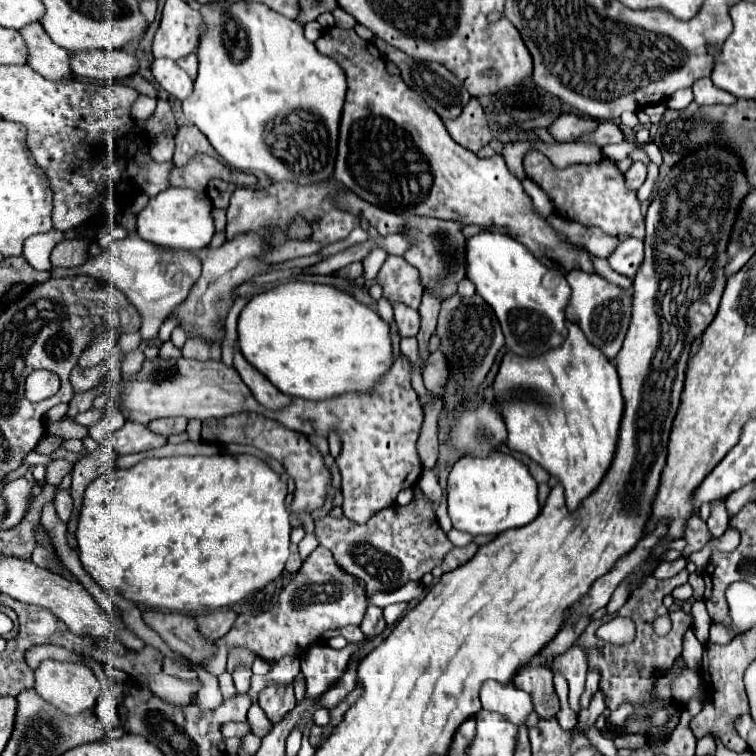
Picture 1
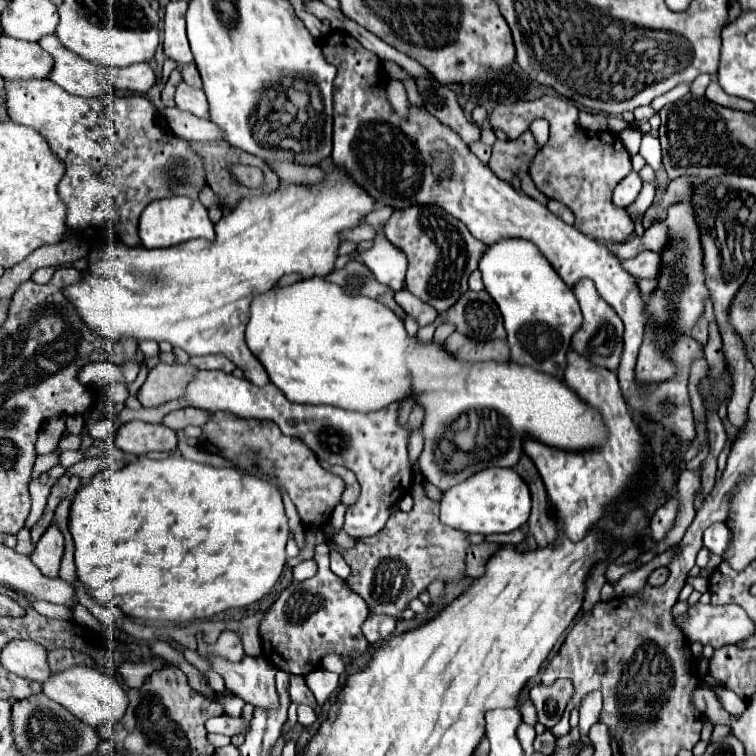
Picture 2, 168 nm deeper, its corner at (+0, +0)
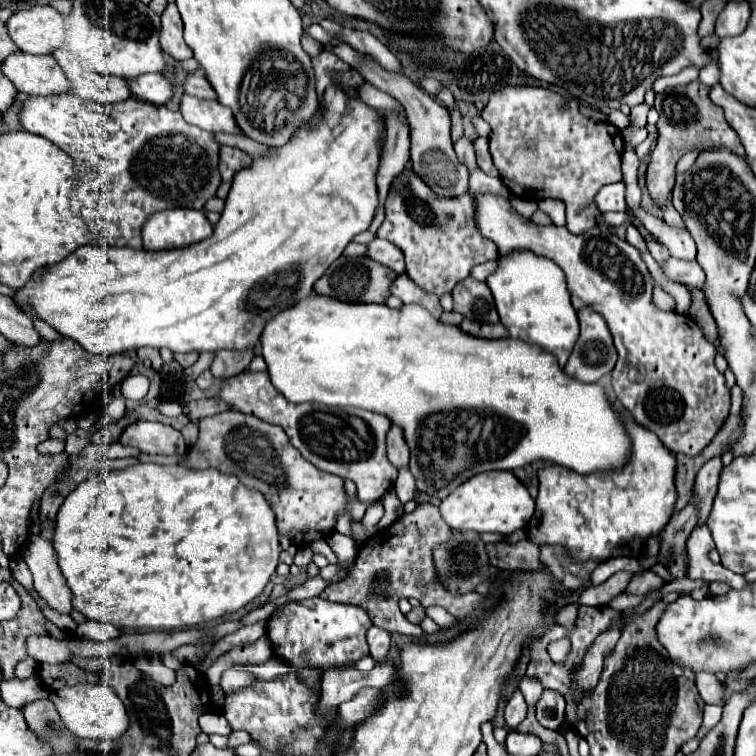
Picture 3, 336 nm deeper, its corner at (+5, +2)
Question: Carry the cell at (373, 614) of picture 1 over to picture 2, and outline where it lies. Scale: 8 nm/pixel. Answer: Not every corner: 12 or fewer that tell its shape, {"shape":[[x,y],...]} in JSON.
{"shape":[[371,613],[363,623],[369,643],[383,641],[395,631],[395,619]]}

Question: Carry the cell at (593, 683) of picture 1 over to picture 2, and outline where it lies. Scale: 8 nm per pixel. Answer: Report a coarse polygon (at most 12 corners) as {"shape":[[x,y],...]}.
{"shape":[[599,691],[583,699],[579,707],[579,729],[585,737],[589,727],[599,721]]}

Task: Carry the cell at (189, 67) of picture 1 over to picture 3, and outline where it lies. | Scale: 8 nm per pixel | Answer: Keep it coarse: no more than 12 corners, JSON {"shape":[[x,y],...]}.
{"shape":[[200,69],[184,83],[188,95],[216,99],[212,85]]}

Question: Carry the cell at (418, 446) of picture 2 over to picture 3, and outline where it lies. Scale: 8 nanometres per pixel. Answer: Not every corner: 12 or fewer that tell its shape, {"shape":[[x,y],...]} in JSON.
{"shape":[[408,469],[398,473],[394,491],[400,499],[396,517],[402,517],[404,503],[414,499],[416,483]]}

